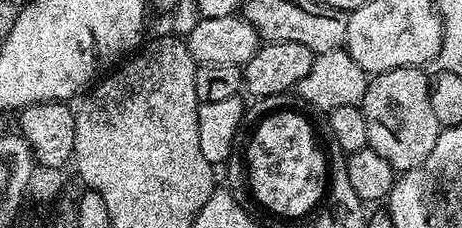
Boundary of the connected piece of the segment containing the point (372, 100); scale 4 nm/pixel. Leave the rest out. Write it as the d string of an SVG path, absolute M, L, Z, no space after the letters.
M396 68L386 72L378 72L372 77L359 107L363 110L363 119L367 122L367 138L369 147L375 150L398 173L404 174L428 165L431 150L435 150L435 142L439 138L443 125L437 120L433 109L433 94L430 77L424 76L421 68Z

